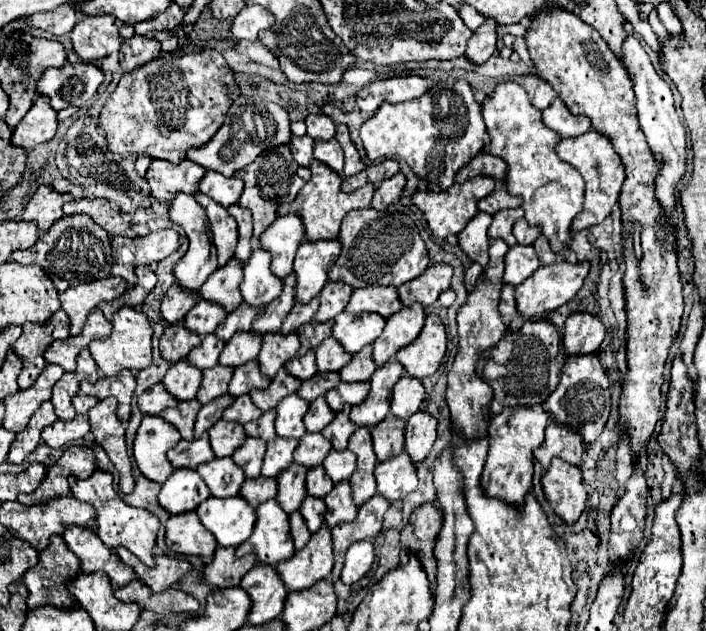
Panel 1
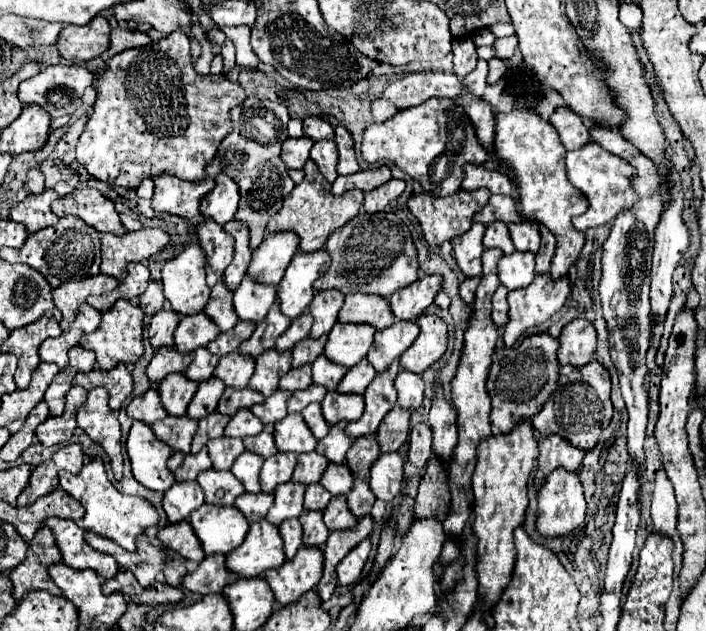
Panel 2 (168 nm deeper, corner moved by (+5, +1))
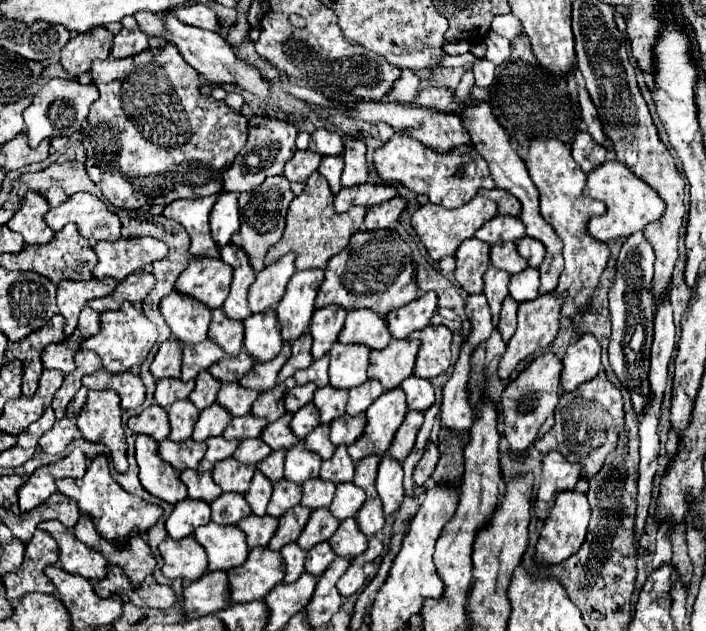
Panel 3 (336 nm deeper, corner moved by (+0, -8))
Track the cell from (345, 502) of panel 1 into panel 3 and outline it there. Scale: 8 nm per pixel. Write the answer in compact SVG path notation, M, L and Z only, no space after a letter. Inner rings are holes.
M344 519L338 527L338 531L330 537L330 547L338 557L346 557L346 559L354 559L360 553L366 551L366 543L368 537L358 529L354 519Z

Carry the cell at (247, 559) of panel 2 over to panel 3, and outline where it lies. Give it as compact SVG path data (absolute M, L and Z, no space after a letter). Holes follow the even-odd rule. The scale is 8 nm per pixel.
M256 547L246 563L228 571L230 603L264 599L284 579L284 561L278 551Z

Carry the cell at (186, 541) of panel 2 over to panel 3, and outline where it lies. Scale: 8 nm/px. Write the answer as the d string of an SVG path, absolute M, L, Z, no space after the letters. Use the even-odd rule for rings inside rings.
M192 535L178 541L166 537L158 545L158 551L164 559L162 575L168 579L196 581L206 573L204 549L200 543L196 543L196 539L192 539Z

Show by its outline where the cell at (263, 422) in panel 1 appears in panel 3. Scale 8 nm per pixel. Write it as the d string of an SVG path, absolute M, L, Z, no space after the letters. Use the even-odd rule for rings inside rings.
M284 449L272 451L272 455L268 455L268 459L264 459L264 463L258 465L258 469L268 479L272 479L272 483L278 483L280 479L284 479L284 457L286 457Z

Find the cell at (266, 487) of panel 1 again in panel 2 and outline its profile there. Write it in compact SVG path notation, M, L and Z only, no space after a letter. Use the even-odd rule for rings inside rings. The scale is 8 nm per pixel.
M243 492L235 500L235 506L245 514L245 518L249 522L255 522L255 520L263 518L267 514L267 510L271 508L271 504L273 504L273 494L267 494L267 492L259 492L259 494Z

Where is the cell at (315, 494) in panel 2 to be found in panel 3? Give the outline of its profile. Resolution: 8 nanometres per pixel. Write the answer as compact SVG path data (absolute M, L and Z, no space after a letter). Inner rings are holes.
M316 509L316 511L312 511L310 521L306 523L306 527L304 527L304 531L302 531L302 535L298 537L296 543L304 551L310 551L316 543L328 541L334 535L338 525L340 523L332 517L332 513L328 509Z

